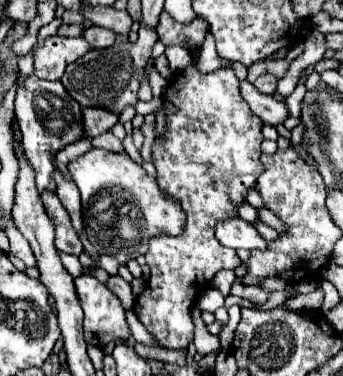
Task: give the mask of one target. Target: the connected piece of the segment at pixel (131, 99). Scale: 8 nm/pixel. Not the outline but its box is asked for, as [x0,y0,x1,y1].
[62,24,158,112]

